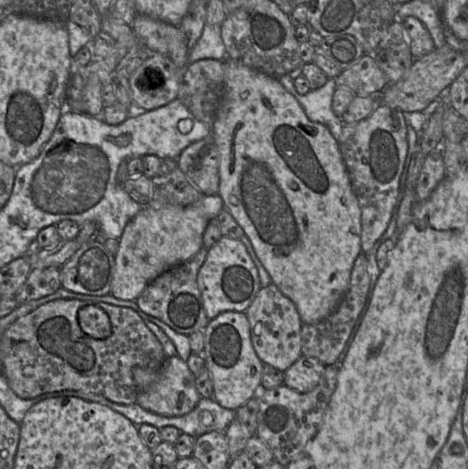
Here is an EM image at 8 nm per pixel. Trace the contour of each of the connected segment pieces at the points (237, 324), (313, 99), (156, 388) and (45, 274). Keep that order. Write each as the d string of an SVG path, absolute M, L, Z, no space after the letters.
M225 311L209 320L203 330L206 361L214 388L213 399L223 408L236 411L240 406L257 395L261 388L263 362L252 345L250 324L245 312Z
M289 74L279 76L278 80L298 100L306 116L313 122L325 125L334 138L339 141L343 121L332 110L332 98L337 88L335 78L328 78L321 88L310 90L304 95L297 92L294 80Z
M173 356L166 359L151 386L139 392L136 403L152 413L173 417L191 412L200 398L187 363Z
M60 268L32 269L14 298L19 305L22 305L53 294L59 288L61 288Z

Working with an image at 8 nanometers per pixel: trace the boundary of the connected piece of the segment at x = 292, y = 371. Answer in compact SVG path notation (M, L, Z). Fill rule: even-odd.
M301 355L284 372L284 384L300 393L312 391L320 382L325 365L313 357Z

